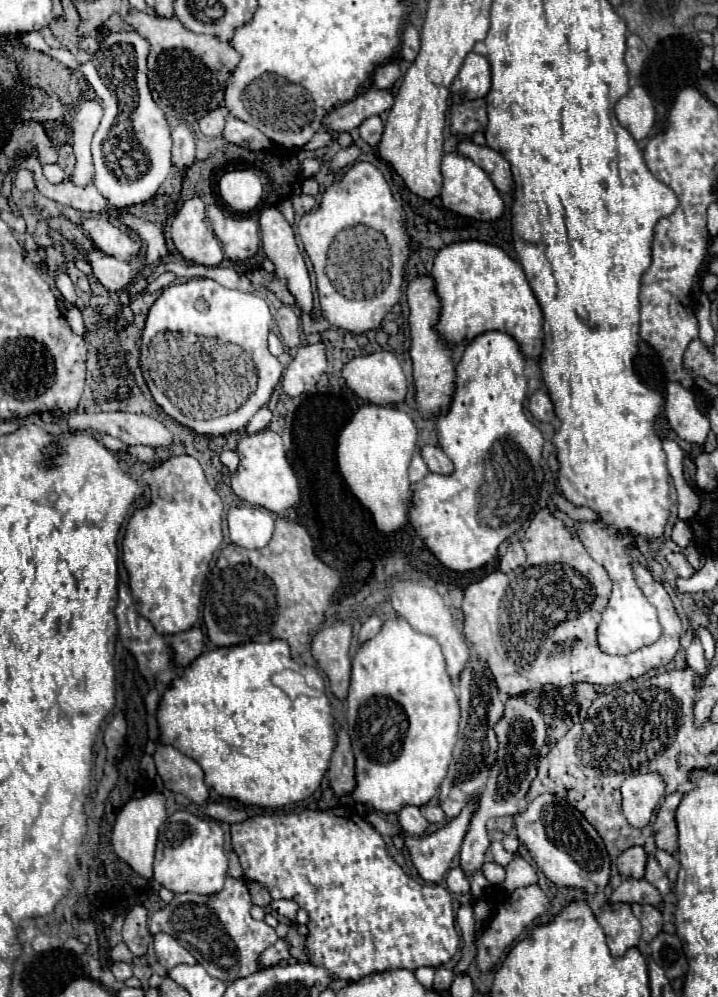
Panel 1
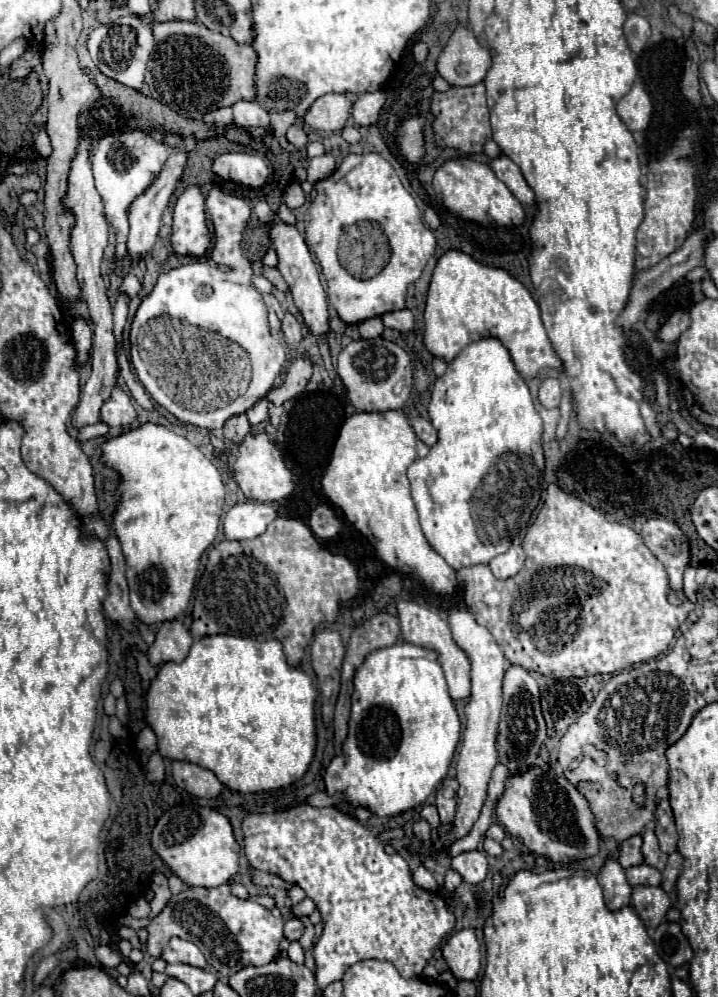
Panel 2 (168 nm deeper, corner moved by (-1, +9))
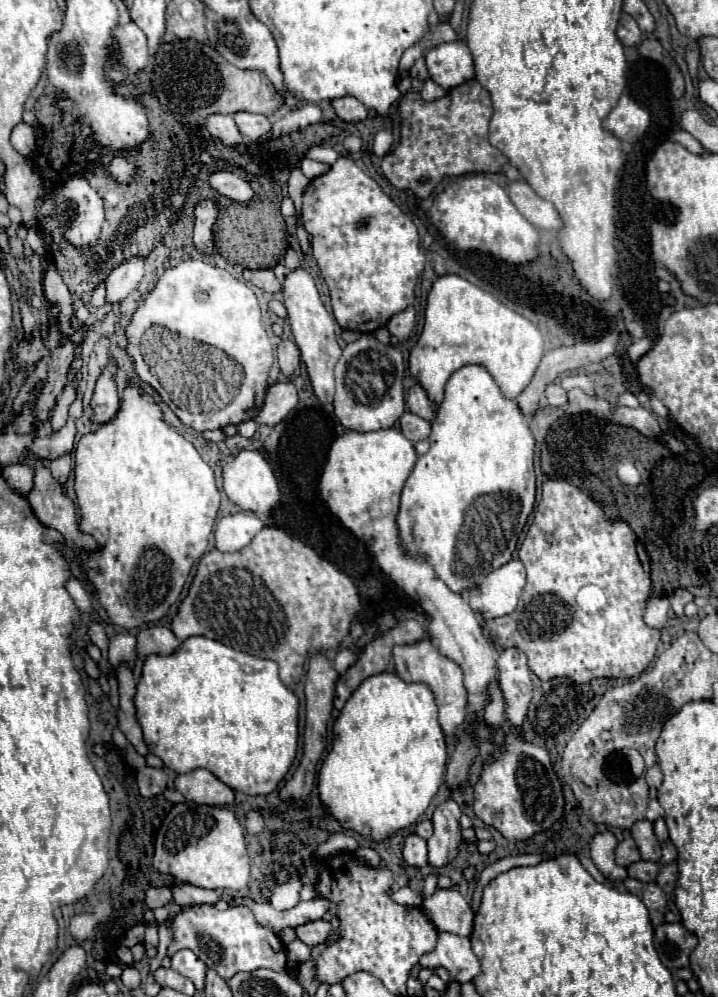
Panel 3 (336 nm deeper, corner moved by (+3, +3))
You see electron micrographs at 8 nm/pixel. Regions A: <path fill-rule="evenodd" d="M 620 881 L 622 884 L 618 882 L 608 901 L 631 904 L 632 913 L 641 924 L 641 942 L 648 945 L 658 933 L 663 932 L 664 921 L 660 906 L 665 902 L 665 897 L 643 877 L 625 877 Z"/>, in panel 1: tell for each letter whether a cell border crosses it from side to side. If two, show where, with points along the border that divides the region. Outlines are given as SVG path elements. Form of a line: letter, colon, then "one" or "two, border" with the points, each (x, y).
A: two, border (631, 905), (635, 902), (659, 907)

